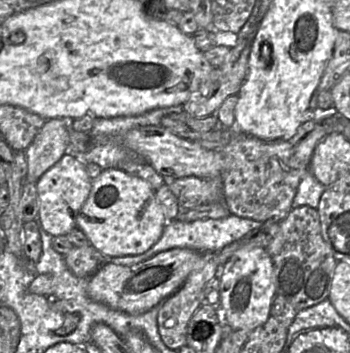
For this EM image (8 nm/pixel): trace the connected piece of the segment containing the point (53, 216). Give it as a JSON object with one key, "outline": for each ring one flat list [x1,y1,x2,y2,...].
{"outline":[[65,153,36,182,38,193,38,216,42,228,50,235,66,235,76,227,76,218,86,201,92,186,92,180,86,171,86,164,80,157]]}

